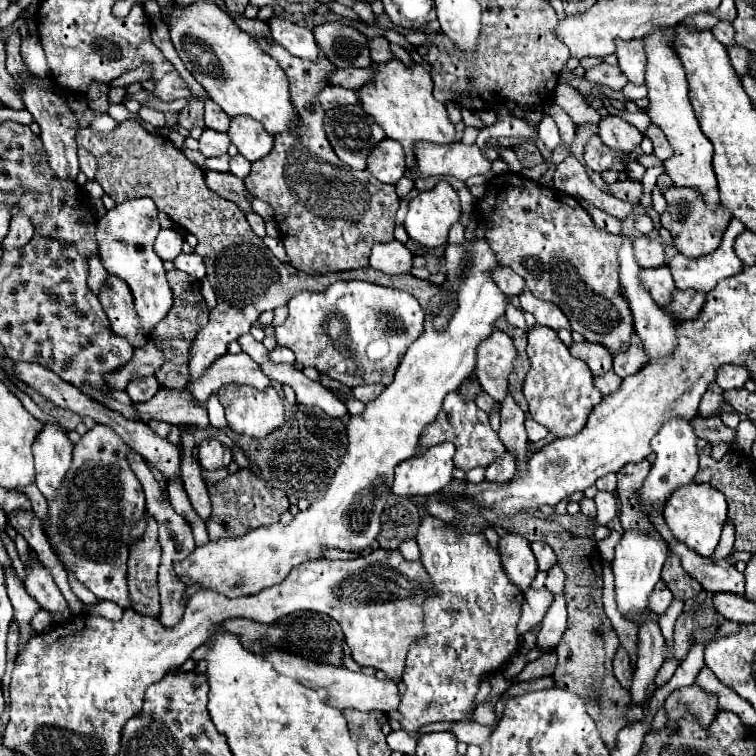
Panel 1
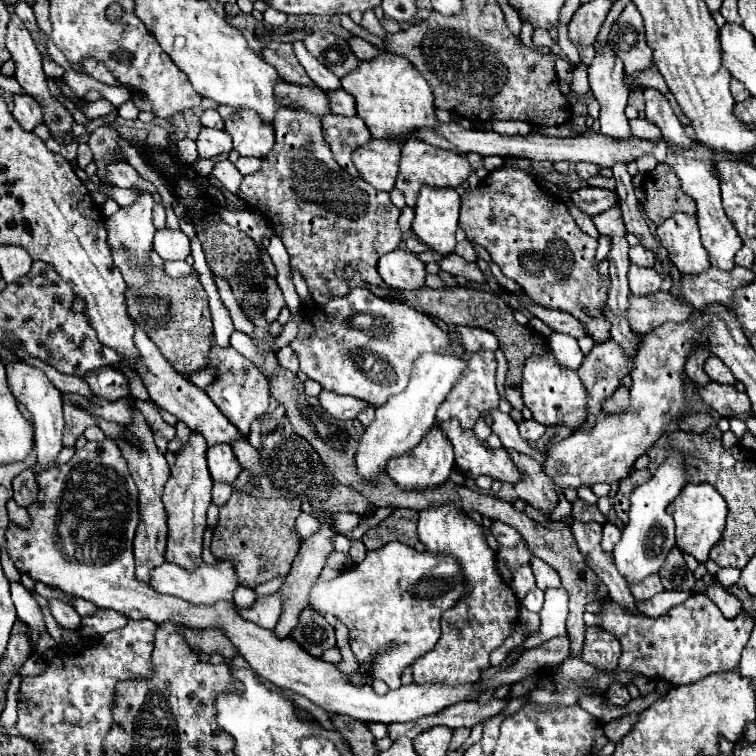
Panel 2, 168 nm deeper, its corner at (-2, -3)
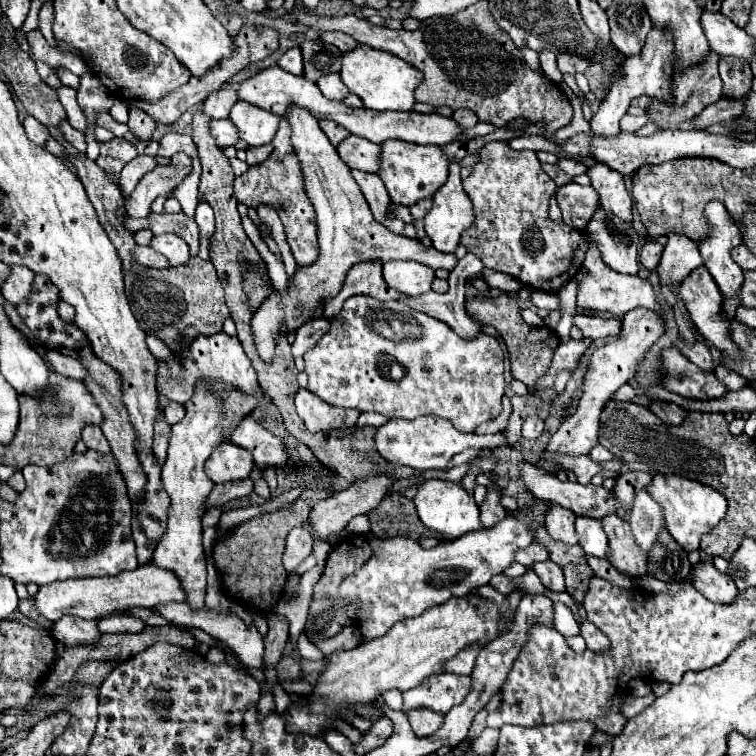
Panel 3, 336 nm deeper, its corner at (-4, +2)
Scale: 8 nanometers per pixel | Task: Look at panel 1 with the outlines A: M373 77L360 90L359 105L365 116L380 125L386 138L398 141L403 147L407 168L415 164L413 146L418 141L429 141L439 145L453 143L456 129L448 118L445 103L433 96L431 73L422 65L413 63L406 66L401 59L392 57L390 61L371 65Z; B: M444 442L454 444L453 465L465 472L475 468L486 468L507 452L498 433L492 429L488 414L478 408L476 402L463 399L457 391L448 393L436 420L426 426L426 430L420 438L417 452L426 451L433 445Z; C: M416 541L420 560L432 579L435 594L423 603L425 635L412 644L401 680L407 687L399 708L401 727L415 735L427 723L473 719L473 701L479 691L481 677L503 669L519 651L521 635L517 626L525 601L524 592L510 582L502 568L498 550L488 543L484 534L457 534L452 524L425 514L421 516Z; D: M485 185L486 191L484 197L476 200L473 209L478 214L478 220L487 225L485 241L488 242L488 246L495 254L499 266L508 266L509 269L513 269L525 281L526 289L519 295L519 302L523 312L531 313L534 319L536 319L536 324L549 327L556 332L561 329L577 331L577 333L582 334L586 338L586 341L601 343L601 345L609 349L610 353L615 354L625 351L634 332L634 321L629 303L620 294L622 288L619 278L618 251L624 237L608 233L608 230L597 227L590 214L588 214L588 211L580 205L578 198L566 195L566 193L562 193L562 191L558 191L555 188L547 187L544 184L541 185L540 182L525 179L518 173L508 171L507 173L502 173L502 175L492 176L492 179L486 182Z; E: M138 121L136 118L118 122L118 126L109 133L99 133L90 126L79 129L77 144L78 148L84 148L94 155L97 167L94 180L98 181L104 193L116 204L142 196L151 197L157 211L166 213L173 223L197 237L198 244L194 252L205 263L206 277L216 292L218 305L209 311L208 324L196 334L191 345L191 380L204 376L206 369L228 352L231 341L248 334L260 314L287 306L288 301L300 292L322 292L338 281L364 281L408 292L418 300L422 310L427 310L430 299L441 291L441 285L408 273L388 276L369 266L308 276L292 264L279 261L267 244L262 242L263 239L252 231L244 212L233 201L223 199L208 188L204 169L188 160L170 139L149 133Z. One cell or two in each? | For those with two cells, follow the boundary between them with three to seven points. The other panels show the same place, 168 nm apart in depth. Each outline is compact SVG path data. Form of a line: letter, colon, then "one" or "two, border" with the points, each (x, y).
A: one
B: one
C: one
D: two, border (526, 288), (539, 298), (552, 302), (567, 318), (571, 329)
E: one

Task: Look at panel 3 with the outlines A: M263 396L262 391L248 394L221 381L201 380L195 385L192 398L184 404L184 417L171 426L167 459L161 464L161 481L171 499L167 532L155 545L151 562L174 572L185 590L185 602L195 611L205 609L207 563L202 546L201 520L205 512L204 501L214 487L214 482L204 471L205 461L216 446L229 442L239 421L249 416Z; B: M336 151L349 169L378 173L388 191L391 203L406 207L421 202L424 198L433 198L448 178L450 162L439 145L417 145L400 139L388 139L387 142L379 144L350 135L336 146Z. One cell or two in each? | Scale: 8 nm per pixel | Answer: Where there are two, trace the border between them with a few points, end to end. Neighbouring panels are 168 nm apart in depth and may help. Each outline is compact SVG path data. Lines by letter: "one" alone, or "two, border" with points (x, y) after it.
A: one
B: two, border (381, 144), (379, 158), (378, 172)

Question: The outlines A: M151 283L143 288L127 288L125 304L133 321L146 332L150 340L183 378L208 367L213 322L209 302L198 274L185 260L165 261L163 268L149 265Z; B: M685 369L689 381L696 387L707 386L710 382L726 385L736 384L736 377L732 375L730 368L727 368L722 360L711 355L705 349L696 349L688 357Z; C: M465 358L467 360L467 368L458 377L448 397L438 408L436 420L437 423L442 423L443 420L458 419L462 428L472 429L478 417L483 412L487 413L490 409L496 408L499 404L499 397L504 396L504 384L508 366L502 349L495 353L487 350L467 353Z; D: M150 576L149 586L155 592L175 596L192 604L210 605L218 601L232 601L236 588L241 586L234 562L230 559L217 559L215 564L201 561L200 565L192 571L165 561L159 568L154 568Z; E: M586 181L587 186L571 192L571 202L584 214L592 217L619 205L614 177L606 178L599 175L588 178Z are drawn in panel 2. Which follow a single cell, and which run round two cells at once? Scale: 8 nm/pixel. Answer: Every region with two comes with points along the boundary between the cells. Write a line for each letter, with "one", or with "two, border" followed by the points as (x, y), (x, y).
A: two, border (163, 268), (172, 277), (181, 277), (194, 273)
B: two, border (710, 354), (704, 360), (702, 367), (713, 381)
C: two, border (495, 353), (496, 371), (494, 379), (500, 395)
D: one
E: two, border (588, 185), (601, 187), (614, 190)

